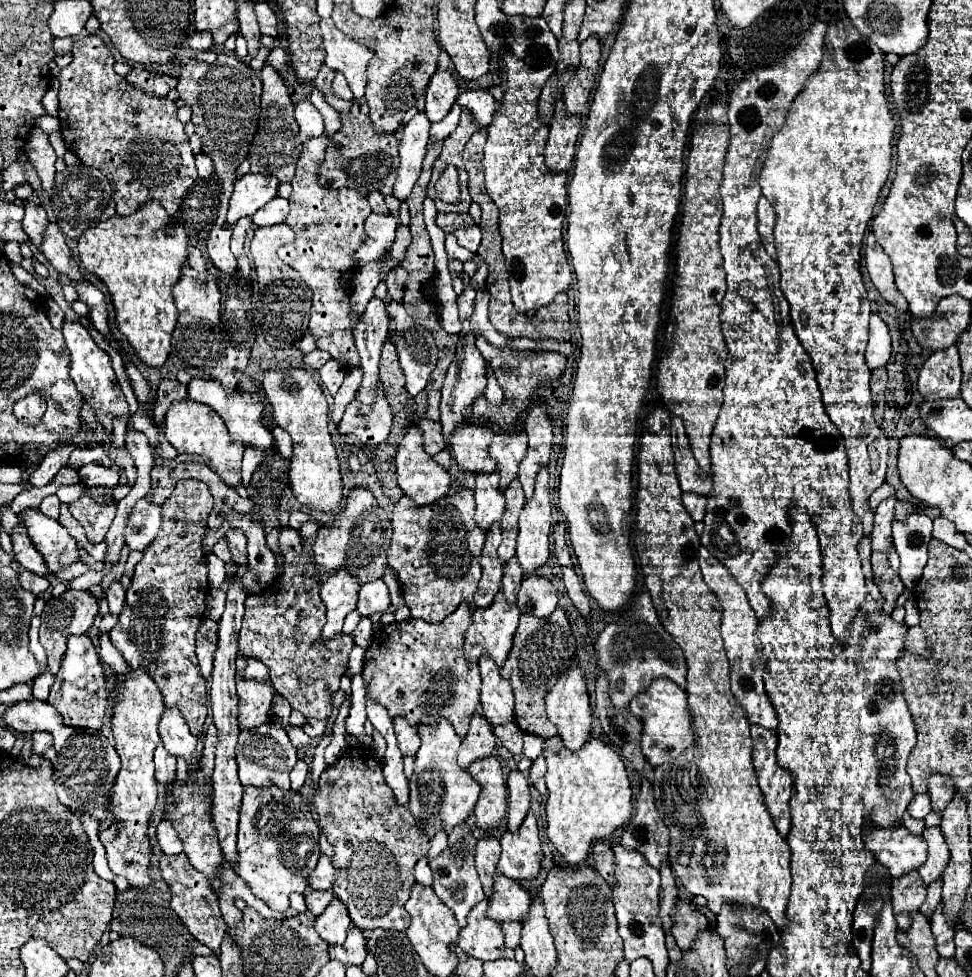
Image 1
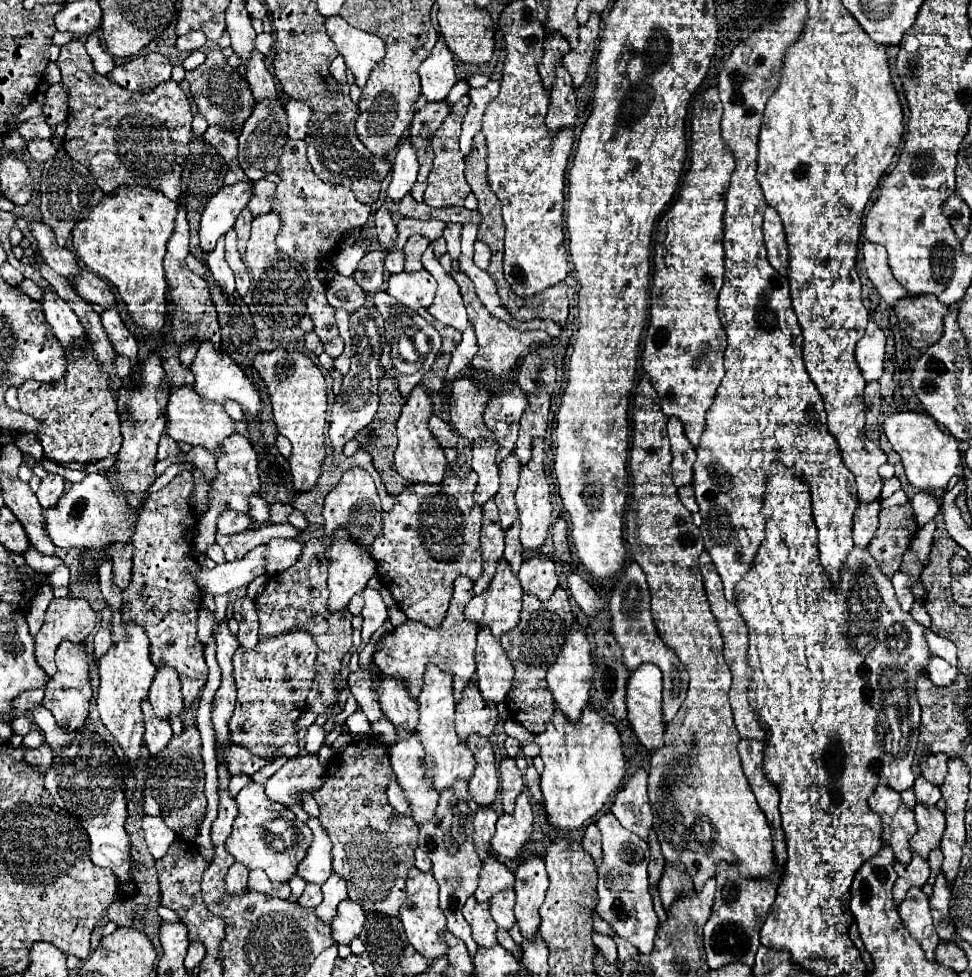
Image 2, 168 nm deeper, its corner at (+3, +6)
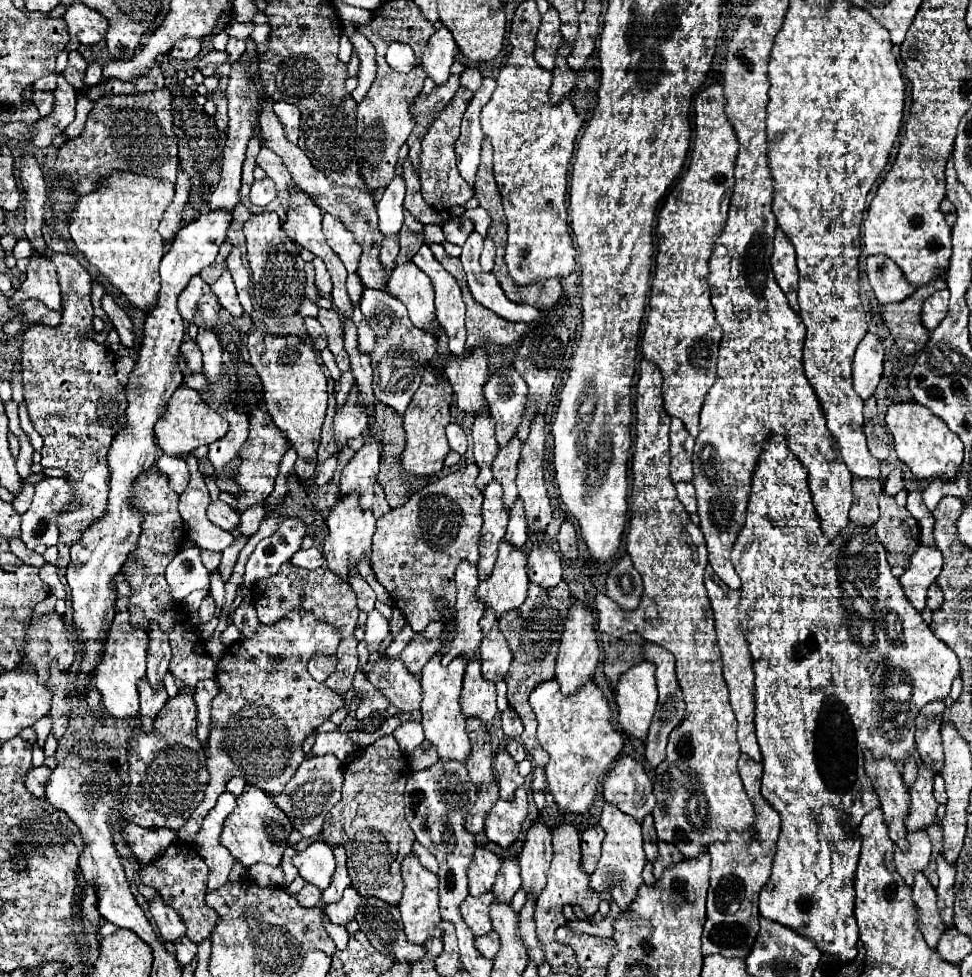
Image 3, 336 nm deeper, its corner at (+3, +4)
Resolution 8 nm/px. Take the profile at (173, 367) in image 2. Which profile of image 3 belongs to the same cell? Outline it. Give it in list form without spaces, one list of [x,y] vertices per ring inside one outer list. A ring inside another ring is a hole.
[[[191,339],[185,341],[185,343],[181,345],[179,355],[185,359],[185,365],[187,365],[187,369],[189,369],[189,375],[203,371],[203,365],[201,365],[201,351],[199,351],[199,347],[197,347],[195,341],[191,341]]]

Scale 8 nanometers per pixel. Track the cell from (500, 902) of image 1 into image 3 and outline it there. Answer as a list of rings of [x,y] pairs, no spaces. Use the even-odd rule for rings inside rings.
[[[477,847],[475,859],[473,859],[473,863],[469,867],[469,873],[467,873],[469,893],[473,897],[479,897],[479,895],[491,891],[499,869],[501,869],[501,859],[495,853],[491,853],[489,849]]]

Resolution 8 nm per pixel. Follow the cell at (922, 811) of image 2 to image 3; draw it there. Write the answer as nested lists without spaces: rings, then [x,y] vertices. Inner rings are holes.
[[[919,765],[917,781],[909,789],[911,809],[909,809],[909,817],[905,821],[905,827],[911,833],[925,831],[933,823],[937,823],[935,813],[937,813],[939,803],[933,797],[933,777],[935,777],[935,773],[931,769],[927,769],[925,765]]]

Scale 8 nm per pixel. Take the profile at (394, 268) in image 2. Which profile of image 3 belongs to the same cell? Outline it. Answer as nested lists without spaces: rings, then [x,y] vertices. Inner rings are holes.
[[[405,211],[405,223],[398,233],[400,250],[395,265],[411,261],[411,257],[419,251],[419,247],[424,244],[423,228],[424,225],[421,225],[409,211]]]

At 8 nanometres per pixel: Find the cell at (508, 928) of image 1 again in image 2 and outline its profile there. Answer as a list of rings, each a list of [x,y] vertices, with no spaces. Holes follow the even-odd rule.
[[[507,889],[503,893],[495,893],[491,897],[491,915],[493,915],[497,927],[507,929],[507,931],[513,927],[513,923],[515,923],[513,905],[515,905],[513,889]]]

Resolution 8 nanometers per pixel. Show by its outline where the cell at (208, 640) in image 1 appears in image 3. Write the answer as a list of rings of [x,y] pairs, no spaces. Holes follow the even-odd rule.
[[[207,597],[199,607],[199,625],[209,623],[213,619],[213,613],[215,613],[215,601],[211,597]]]

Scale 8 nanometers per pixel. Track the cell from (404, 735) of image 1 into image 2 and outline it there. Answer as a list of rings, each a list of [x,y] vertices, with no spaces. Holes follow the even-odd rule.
[[[381,675],[377,693],[379,693],[381,711],[395,727],[405,727],[409,731],[417,727],[419,703],[405,689],[405,681],[401,681],[399,677]]]

